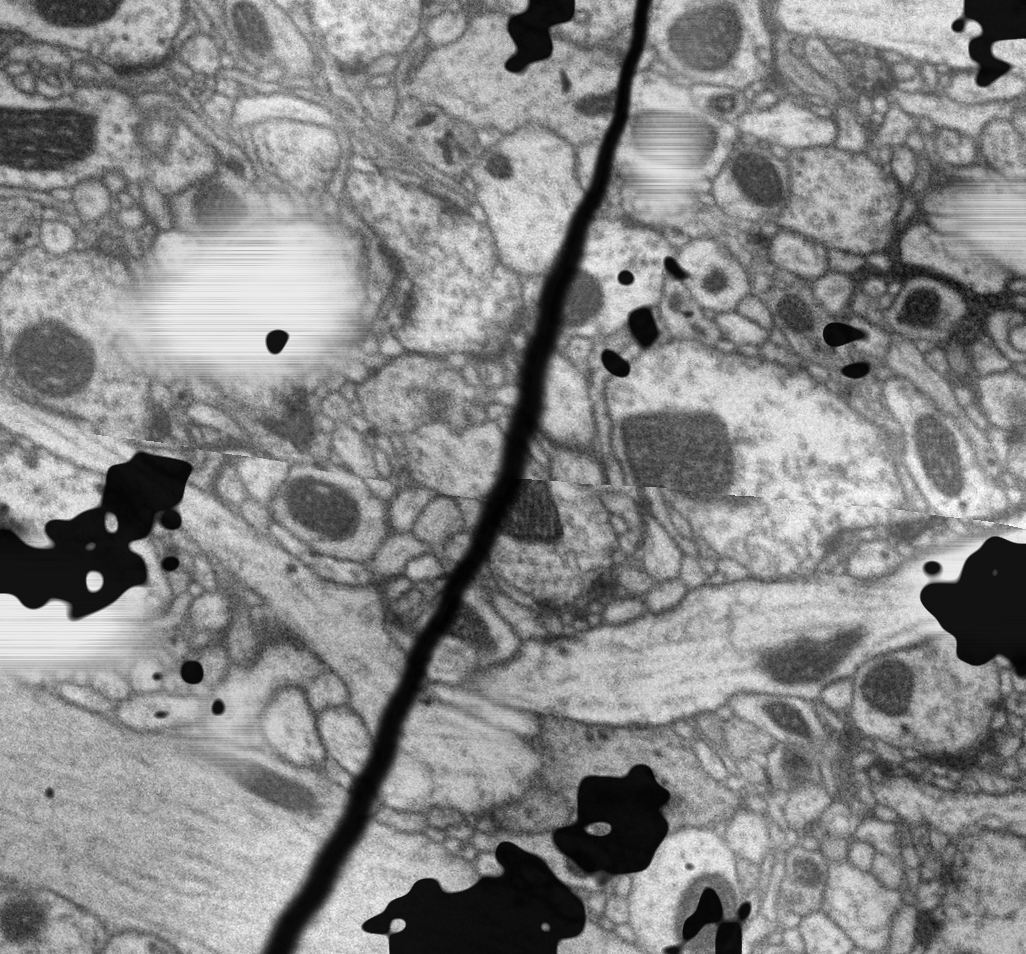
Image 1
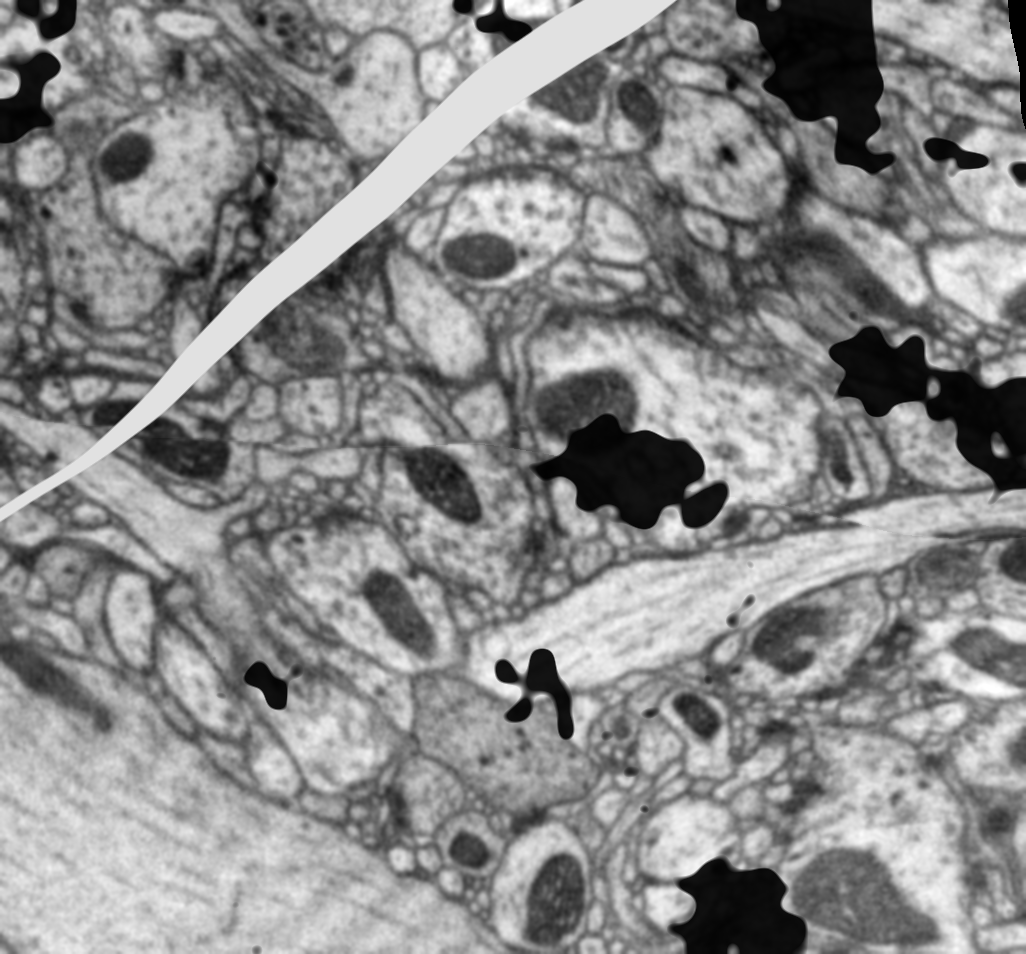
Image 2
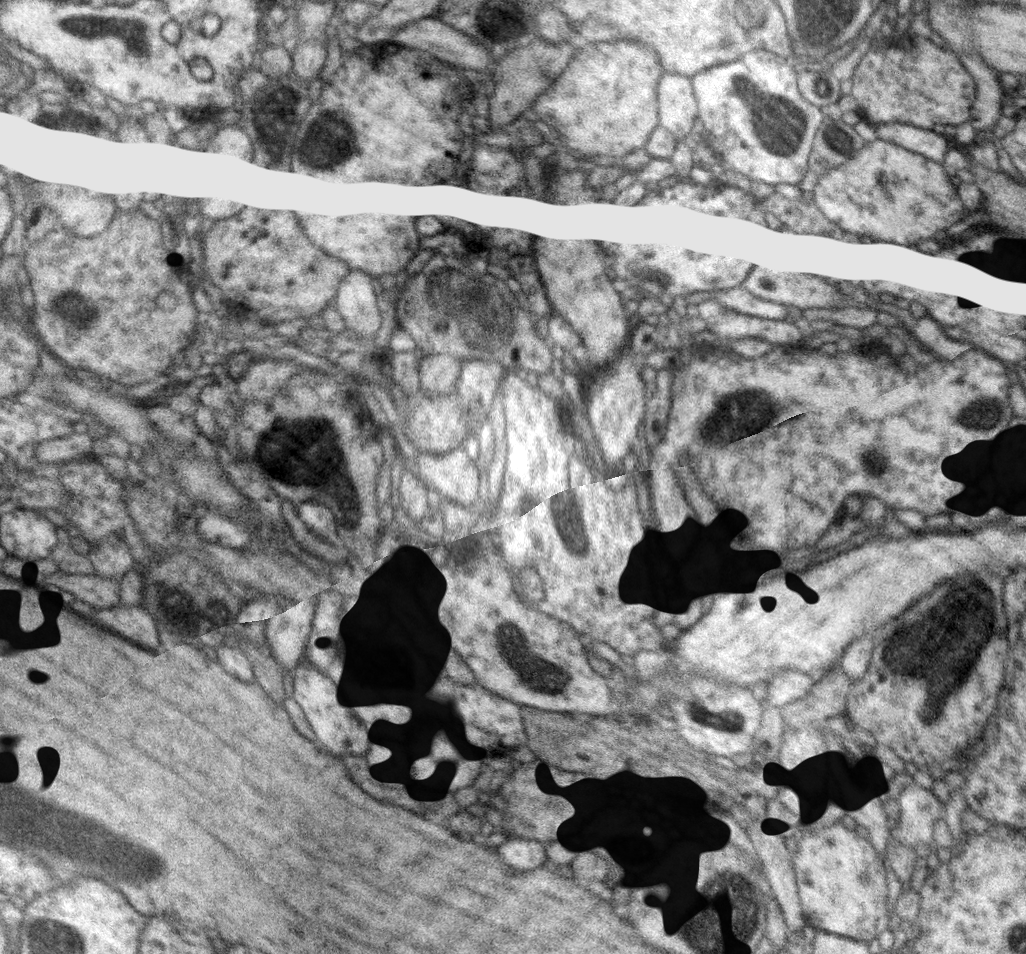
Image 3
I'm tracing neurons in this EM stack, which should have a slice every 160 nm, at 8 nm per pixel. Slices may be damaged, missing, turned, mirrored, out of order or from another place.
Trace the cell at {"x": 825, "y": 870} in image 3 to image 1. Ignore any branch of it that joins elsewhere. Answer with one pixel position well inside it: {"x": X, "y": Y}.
{"x": 854, "y": 899}

